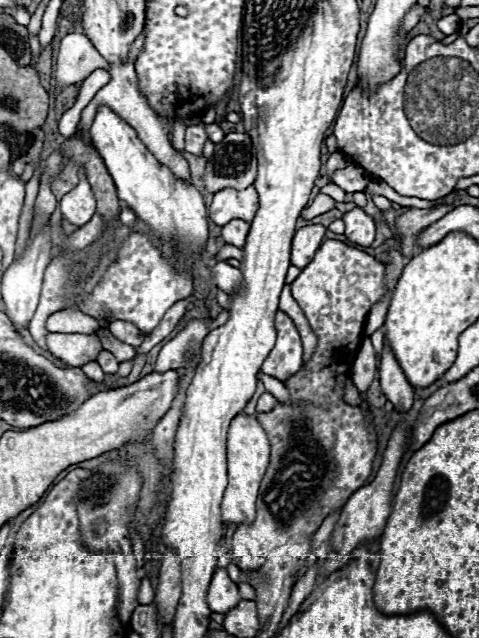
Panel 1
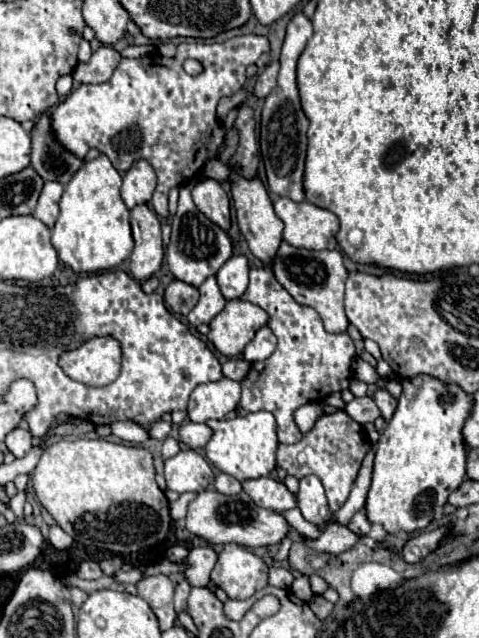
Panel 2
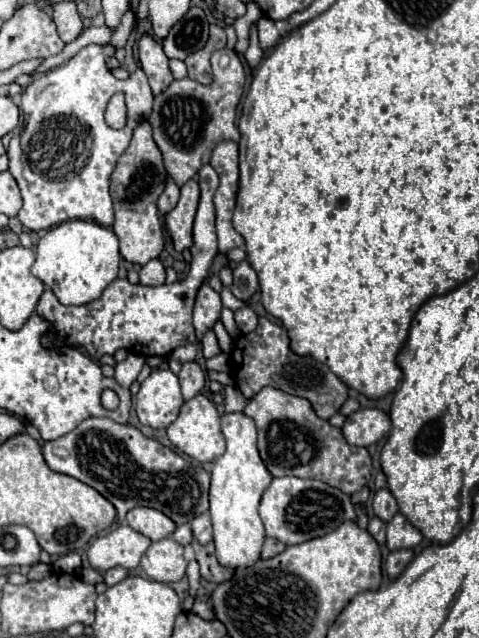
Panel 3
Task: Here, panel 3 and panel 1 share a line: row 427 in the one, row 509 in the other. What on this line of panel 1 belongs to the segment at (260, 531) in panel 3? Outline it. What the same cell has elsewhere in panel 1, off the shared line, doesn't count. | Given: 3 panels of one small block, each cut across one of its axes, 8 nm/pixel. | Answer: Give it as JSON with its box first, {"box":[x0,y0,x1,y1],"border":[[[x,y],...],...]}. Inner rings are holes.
{"box":[222,414,270,524],"border":[[[238,414],[228,430],[228,486],[222,500],[222,520],[226,524],[252,522],[256,516],[256,496],[260,480],[270,462],[270,442],[254,416]]]}

